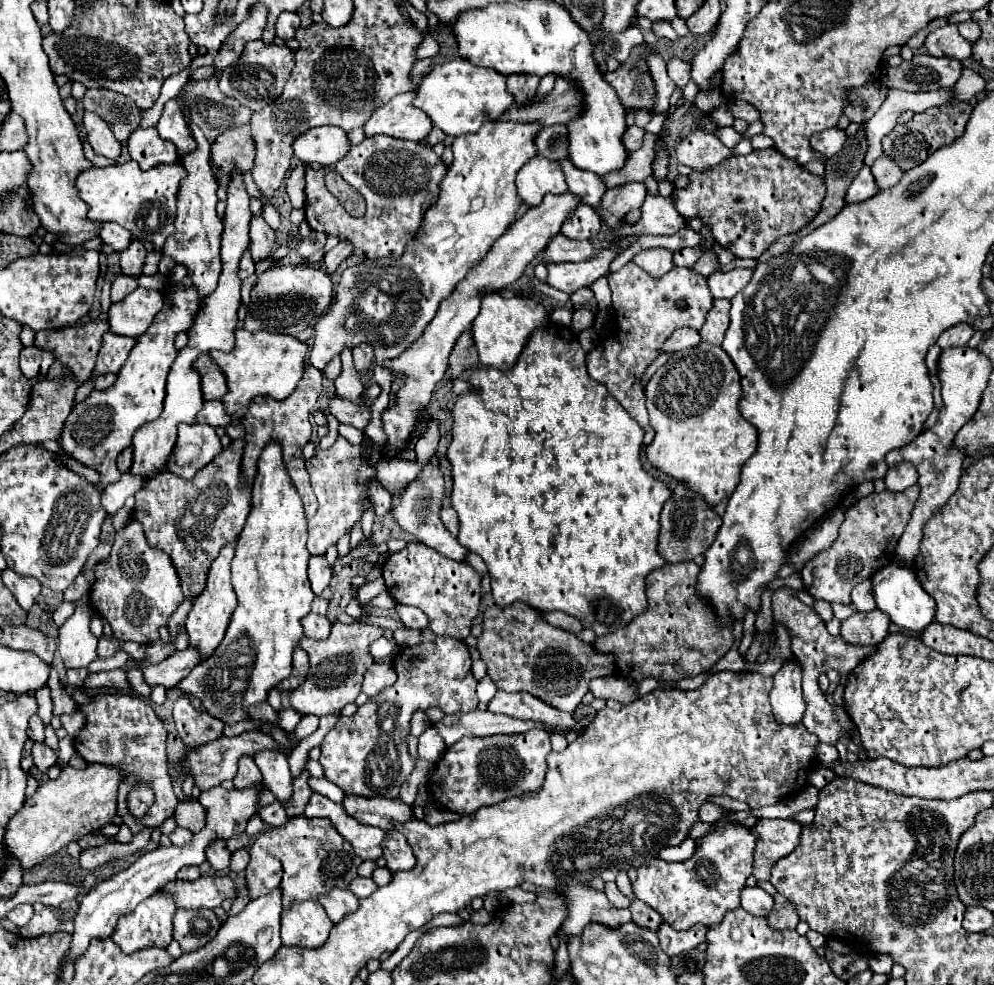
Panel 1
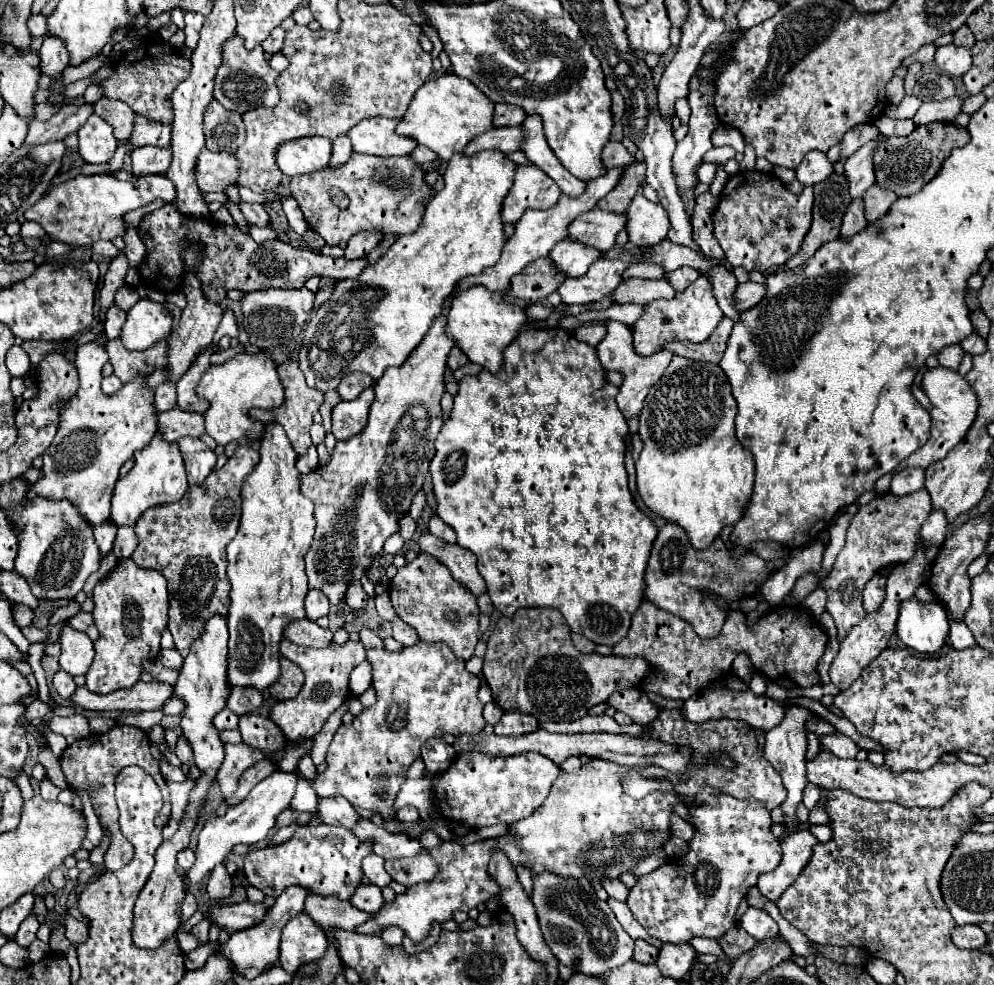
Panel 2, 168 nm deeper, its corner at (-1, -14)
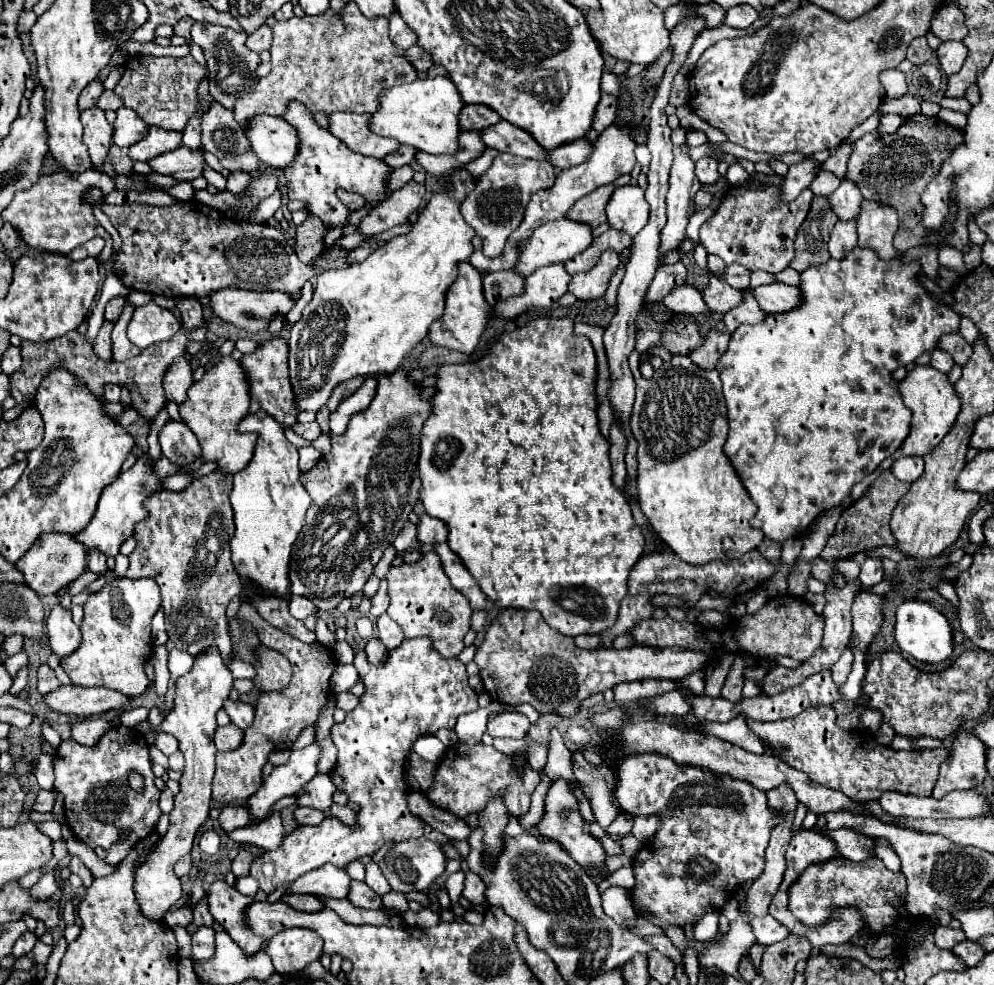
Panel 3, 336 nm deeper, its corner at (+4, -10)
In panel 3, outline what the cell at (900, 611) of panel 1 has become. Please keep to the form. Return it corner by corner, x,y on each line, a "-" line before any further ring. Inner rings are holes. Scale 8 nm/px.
906,601
896,613
896,643
898,647
922,663
942,663
954,651
952,627
948,619
926,601

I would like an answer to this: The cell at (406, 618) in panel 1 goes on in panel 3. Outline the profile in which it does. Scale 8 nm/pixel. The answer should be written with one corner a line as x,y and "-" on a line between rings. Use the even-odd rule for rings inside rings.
384,613
378,617
378,639
382,641
382,645
392,651
396,649
402,641
404,641
404,635
402,635
402,629

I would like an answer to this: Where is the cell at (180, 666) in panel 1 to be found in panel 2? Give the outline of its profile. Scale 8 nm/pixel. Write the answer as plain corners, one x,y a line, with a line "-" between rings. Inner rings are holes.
139,681
133,687
119,689
107,695
91,693
87,687
77,687
71,703
95,711
153,711
161,709
173,695
175,687
169,683

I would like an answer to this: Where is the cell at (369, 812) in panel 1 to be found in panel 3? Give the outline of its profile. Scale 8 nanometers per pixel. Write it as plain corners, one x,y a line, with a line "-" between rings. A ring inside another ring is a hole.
318,773
314,779
310,779
302,791
296,795
298,805
314,807
320,811
328,811
332,805
332,793
336,791
336,785
332,783
328,773

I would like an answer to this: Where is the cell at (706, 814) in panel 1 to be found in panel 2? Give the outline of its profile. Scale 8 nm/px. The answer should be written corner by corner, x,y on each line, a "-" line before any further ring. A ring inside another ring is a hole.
679,815
671,817
671,831
675,837
681,837
685,841
691,841
695,837
695,827
691,827
691,823
683,821

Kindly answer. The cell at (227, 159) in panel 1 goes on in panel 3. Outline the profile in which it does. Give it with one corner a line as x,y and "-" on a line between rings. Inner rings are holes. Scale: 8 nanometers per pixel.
178,147
168,151
166,155
158,155
148,161
150,169
160,175
170,175
178,181
192,181
202,175
204,155
202,151
190,151
186,147

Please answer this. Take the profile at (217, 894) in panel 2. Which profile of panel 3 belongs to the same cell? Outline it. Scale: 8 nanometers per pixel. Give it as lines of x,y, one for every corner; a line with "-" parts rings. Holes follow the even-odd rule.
216,881
208,893
208,905
212,917
224,927
234,943
244,951
244,955
254,955
266,947
266,939
256,935
246,923
246,909
254,903
254,897
238,893
224,881

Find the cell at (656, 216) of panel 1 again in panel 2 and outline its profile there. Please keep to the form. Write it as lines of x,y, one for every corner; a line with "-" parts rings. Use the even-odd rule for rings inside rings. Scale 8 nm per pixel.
637,193
627,209
627,233
629,241
637,247
653,247
667,239
667,231
671,227
667,211
661,203
651,203

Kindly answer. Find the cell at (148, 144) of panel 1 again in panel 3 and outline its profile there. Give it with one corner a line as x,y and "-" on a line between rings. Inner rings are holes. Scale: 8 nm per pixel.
150,127
146,139
134,143
128,155
134,161
148,161
182,145
182,133
178,131
162,131
160,127

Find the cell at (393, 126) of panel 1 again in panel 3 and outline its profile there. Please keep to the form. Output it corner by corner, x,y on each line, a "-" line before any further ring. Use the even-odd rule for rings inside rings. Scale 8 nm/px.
338,111
338,113
332,113
328,119
330,119
330,125
328,125
330,133
338,137
354,153
384,159
390,151
394,151
394,147
398,147
394,139
382,139
366,127
366,119
370,119
370,115
366,113

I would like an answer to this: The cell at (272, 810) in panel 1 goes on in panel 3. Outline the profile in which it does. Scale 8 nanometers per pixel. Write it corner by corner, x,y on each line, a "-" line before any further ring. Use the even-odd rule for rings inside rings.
298,807
294,817
296,817
298,825
318,825
324,821
326,815
314,807

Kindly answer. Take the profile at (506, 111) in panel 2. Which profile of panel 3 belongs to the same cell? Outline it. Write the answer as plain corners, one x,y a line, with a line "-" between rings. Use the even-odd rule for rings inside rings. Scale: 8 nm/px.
464,105
460,111
460,131
480,131
482,127
490,127
494,123
498,123
498,115
494,115
494,111
490,111
488,107
482,105

